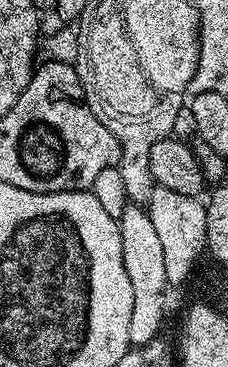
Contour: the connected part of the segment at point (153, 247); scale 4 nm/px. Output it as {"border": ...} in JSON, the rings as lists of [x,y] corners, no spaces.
{"border":[[[129,203],[118,222],[122,237],[122,261],[134,296],[133,312],[130,315],[130,345],[143,347],[165,322],[166,293],[170,290],[170,284],[166,277],[163,248],[154,223],[150,221],[147,210],[141,204]]]}

